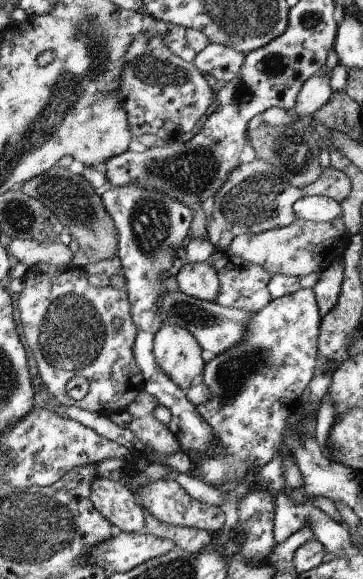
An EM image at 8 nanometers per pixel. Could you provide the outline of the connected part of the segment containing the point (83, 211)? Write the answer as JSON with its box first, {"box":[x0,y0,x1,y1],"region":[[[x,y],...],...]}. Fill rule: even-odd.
{"box":[22,164,119,268],"region":[[[55,164],[48,172],[22,184],[22,193],[44,203],[44,207],[56,216],[61,227],[80,244],[79,251],[68,266],[83,268],[91,262],[100,262],[117,255],[119,241],[114,219],[107,213],[102,197],[96,195],[92,185],[82,174],[74,175],[68,168],[64,169]]]}

